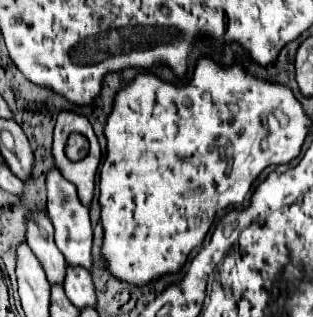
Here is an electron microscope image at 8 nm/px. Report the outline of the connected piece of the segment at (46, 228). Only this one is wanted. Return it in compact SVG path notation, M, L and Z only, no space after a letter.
M39 210L29 214L27 220L27 244L33 250L33 254L39 258L41 266L47 272L47 280L51 284L55 282L63 282L65 278L65 258L61 256L59 248L53 242L53 224L49 220L49 216Z

